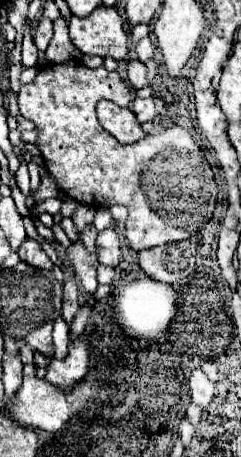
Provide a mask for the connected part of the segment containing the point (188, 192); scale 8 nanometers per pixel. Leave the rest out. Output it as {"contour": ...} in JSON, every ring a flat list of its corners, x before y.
{"contour":[[81,61,47,63,33,83,19,89,19,111,41,131,39,149,59,189,91,207,125,205,129,209,126,236,135,251,183,241,203,231,213,217,217,185,197,139,173,125,139,143,121,145,97,121,95,105,101,99,128,107,132,101,129,85,117,71,89,69]]}

